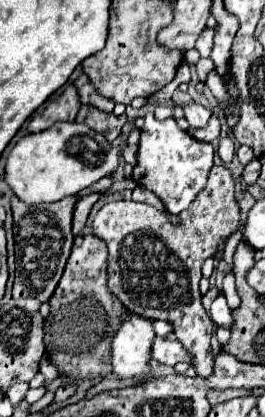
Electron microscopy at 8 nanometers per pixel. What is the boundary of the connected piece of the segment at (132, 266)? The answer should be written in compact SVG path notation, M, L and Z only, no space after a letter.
M214 165L206 187L196 195L190 207L180 213L180 223L172 223L170 219L172 215L166 209L160 211L152 205L136 203L132 199L110 201L96 213L92 229L94 229L94 235L104 239L108 245L108 253L110 253L108 255L108 289L122 301L122 305L128 311L140 317L148 317L148 319L172 321L176 325L178 341L184 347L188 347L190 355L194 357L194 367L198 375L208 377L212 373L212 363L214 363L214 355L210 351L210 337L214 331L214 321L208 317L208 313L202 307L198 281L202 279L202 263L216 253L218 241L230 237L240 225L240 211L234 199L232 173L222 165Z

